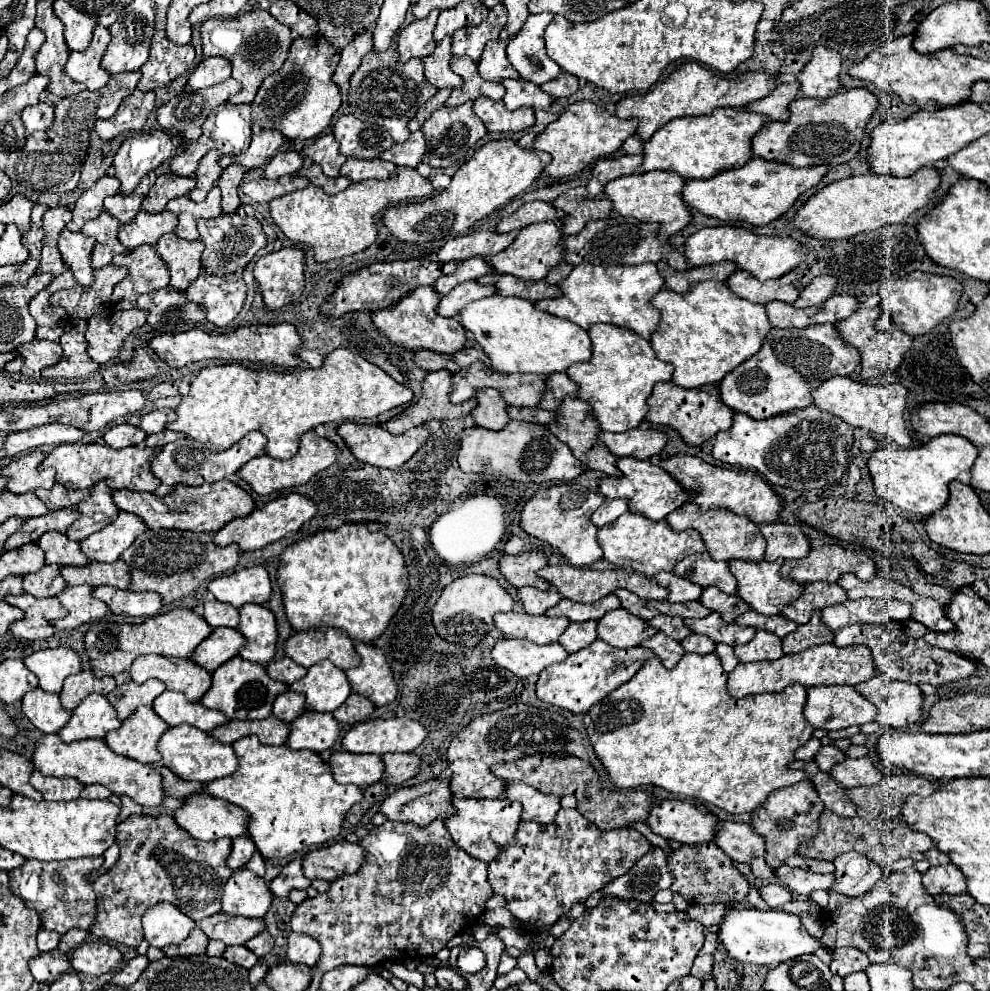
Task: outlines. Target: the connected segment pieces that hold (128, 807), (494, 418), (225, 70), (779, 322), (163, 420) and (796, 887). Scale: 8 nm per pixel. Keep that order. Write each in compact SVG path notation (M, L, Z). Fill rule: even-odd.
M121 797L121 813L119 813L119 821L125 821L131 815L143 815L143 807L135 805L135 801L131 801L129 797Z
M481 389L477 391L475 399L479 405L471 411L471 415L479 427L493 431L507 427L511 417L507 417L507 403L503 403L503 397L499 397L497 389Z
M207 57L191 73L187 85L191 89L205 89L231 77L231 63L225 57Z
M771 301L765 305L767 313L769 313L769 321L773 327L779 329L789 329L789 327L809 327L811 317L819 311L819 307L807 307L807 309L797 309L791 303L783 303L783 301Z
M155 409L151 413L145 413L141 417L141 423L139 427L145 431L145 433L159 433L167 427L167 423L175 421L177 413L173 409Z
M781 865L777 869L777 879L789 891L799 893L799 895L809 895L815 889L831 889L831 881L835 881L835 875L833 873L817 875L817 873L809 873L809 871L797 869L797 867Z

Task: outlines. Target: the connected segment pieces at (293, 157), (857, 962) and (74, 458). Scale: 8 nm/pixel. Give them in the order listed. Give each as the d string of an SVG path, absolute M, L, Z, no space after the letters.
M285 151L285 153L277 153L267 165L265 165L265 177L267 179L279 179L283 175L291 175L297 173L303 167L303 159L299 153L295 151Z
M843 947L843 949L835 949L833 953L833 959L831 959L831 973L833 975L851 975L855 971L865 971L867 965L869 965L869 959L863 951L855 949L855 947Z
M73 443L55 447L43 461L43 467L53 467L57 471L57 483L67 489L91 489L95 481L105 481L113 491L115 489L131 489L131 491L155 491L159 487L159 479L151 473L151 457L161 449L149 449L143 445L111 449L109 445L99 443Z

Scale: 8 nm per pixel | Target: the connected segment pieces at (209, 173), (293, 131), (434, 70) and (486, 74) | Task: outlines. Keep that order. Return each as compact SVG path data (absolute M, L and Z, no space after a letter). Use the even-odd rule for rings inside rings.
M211 151L207 153L201 161L199 161L199 167L197 167L197 185L195 189L189 193L189 199L193 201L203 201L205 195L217 185L217 179L221 175L221 167L217 165L217 159L219 159L219 151Z
M321 35L311 39L293 39L287 61L279 71L263 79L251 103L253 125L257 129L279 131L293 141L309 141L319 137L331 125L333 113L341 105L341 93L331 81L337 63L339 51L333 49Z
M445 37L433 55L425 57L425 79L437 89L461 87L463 79L451 71L451 37Z
M489 41L479 61L479 75L487 81L503 81L503 79L521 79L515 73L515 67L509 63L505 49L509 41Z

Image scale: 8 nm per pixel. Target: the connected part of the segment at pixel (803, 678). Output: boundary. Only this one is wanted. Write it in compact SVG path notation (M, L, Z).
M835 643L827 645L815 645L809 647L797 655L783 655L775 661L755 661L755 663L739 663L731 673L727 681L729 695L735 699L757 695L757 693L773 693L783 691L791 683L801 683L805 687L815 685L857 685L861 681L867 681L875 677L875 661L871 657L871 651L865 645L853 645L839 649Z

